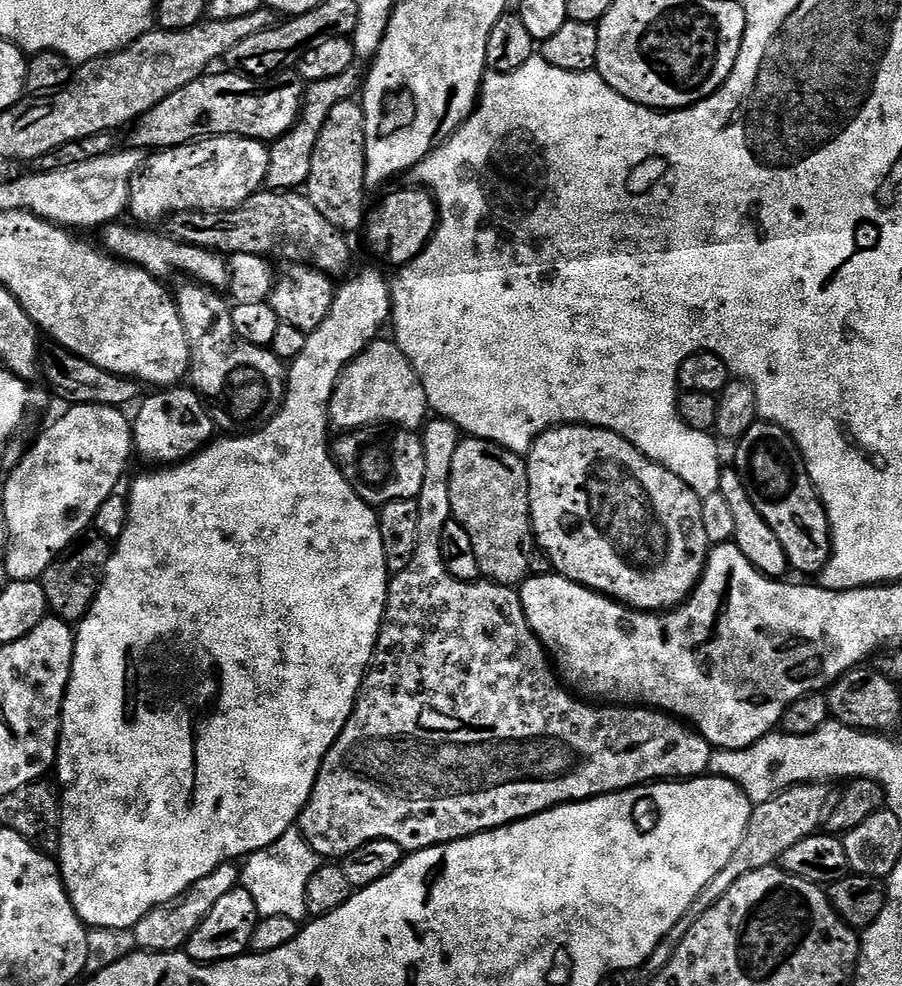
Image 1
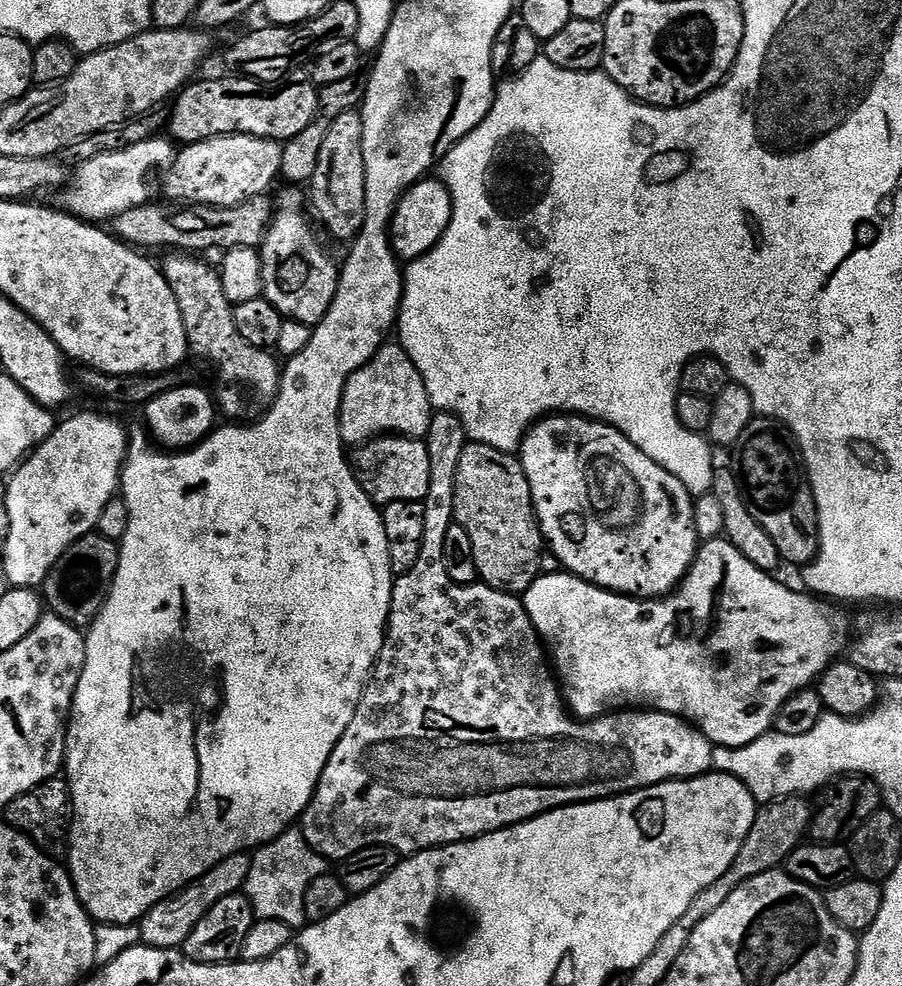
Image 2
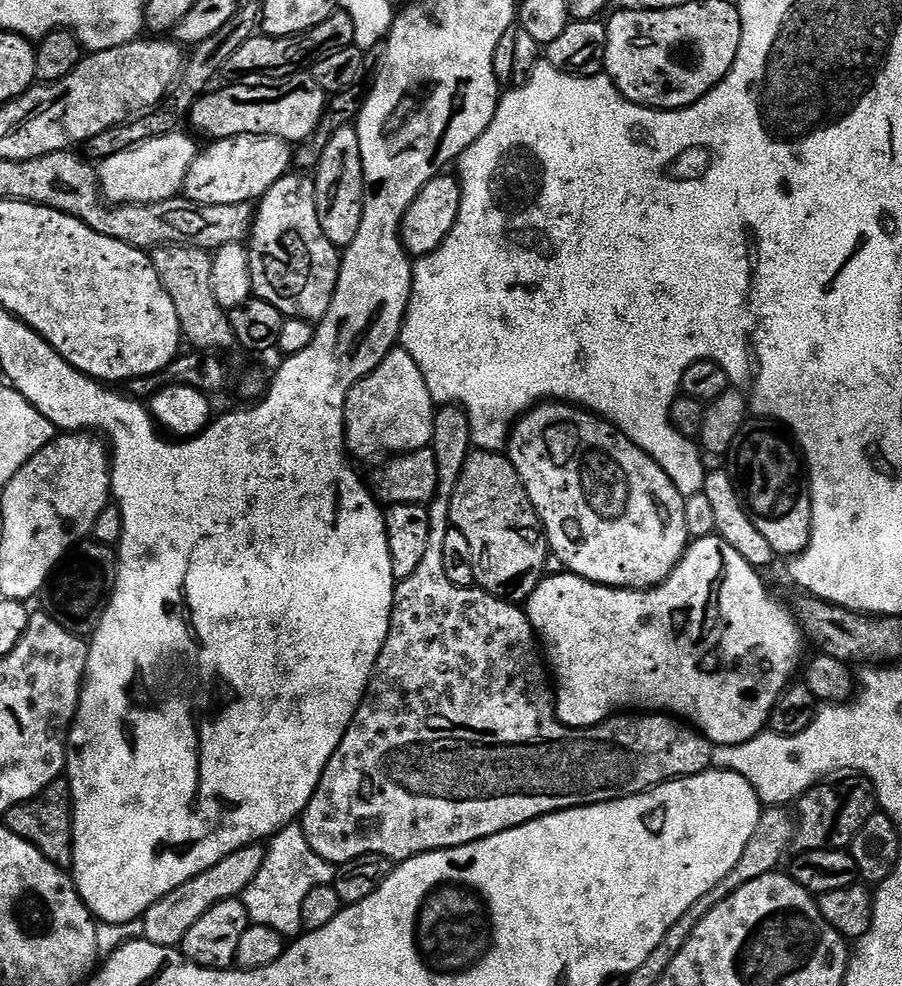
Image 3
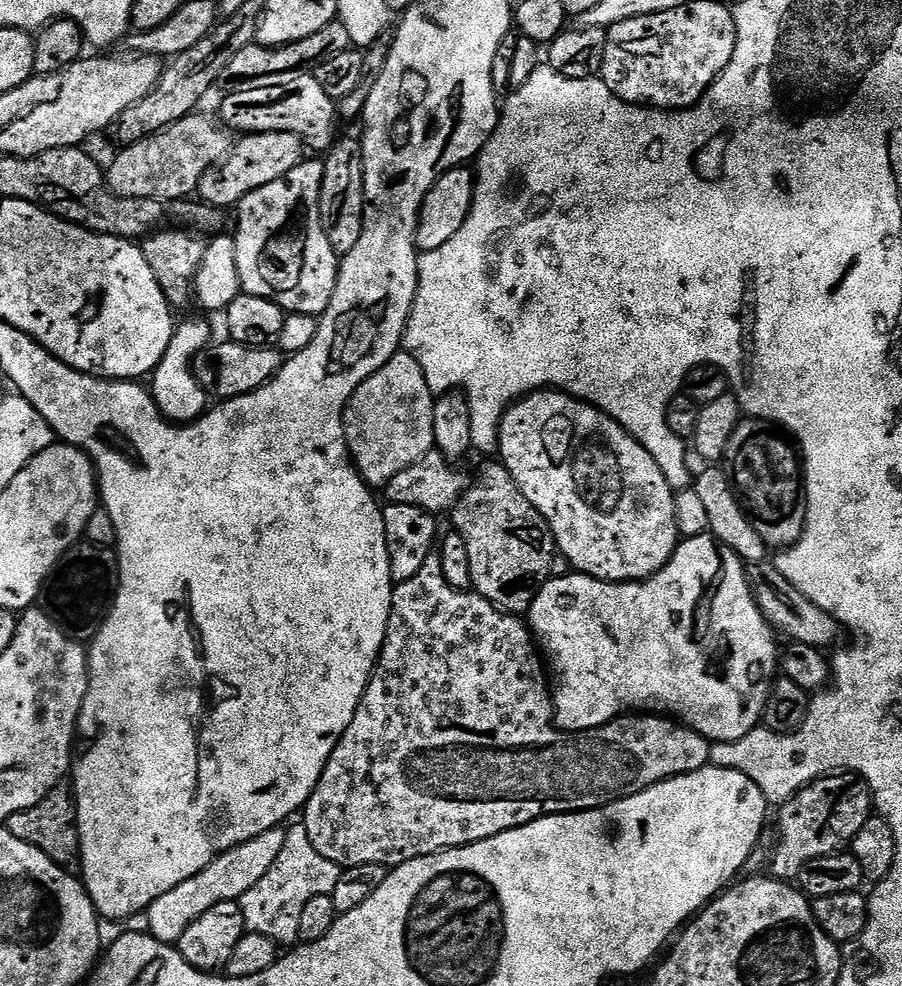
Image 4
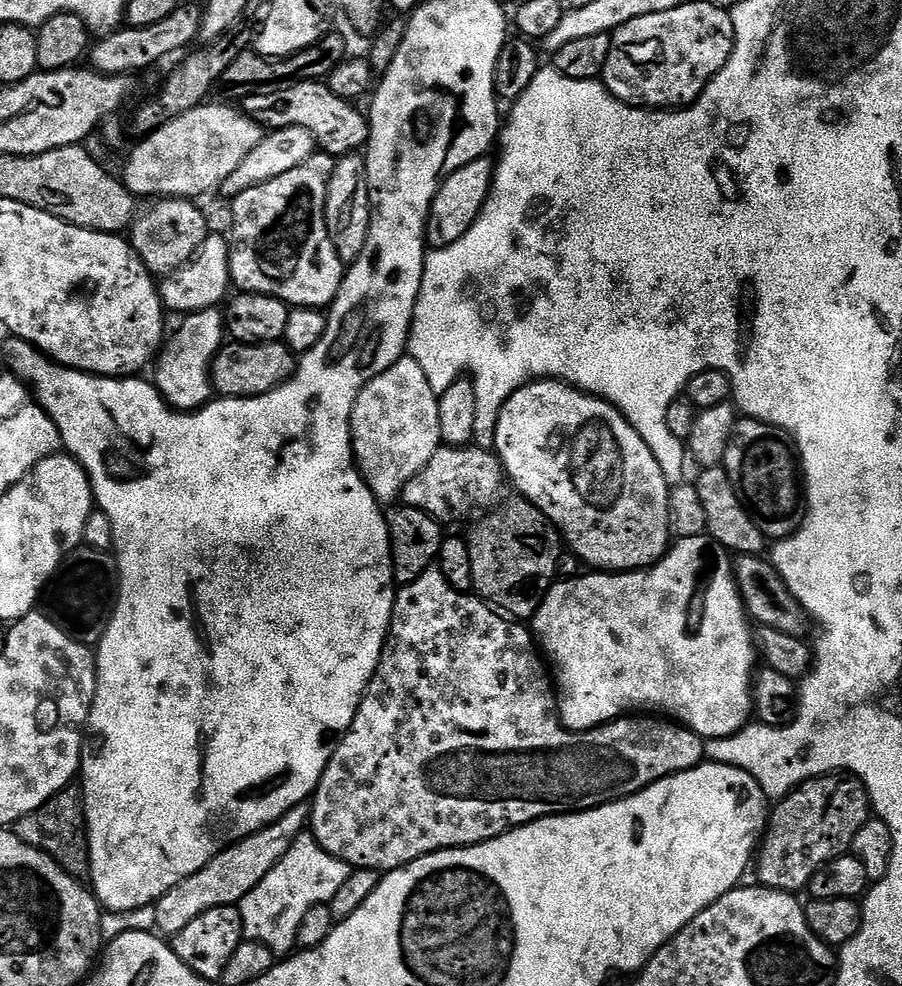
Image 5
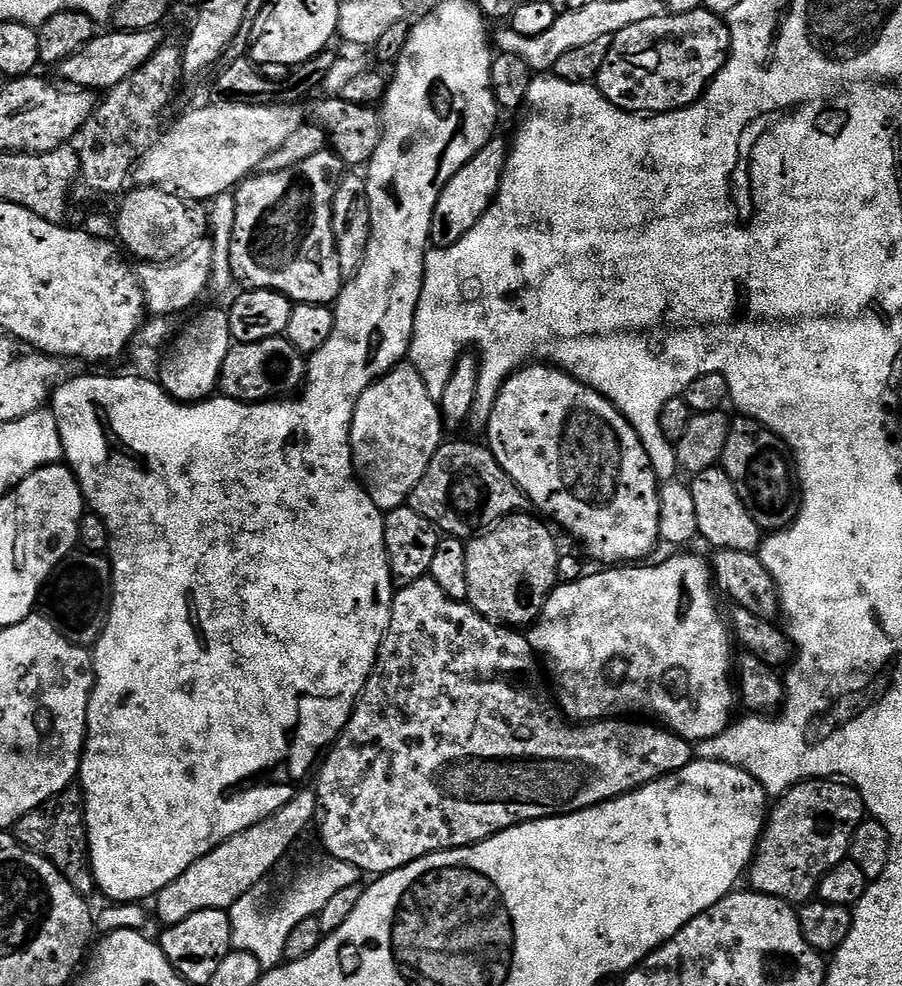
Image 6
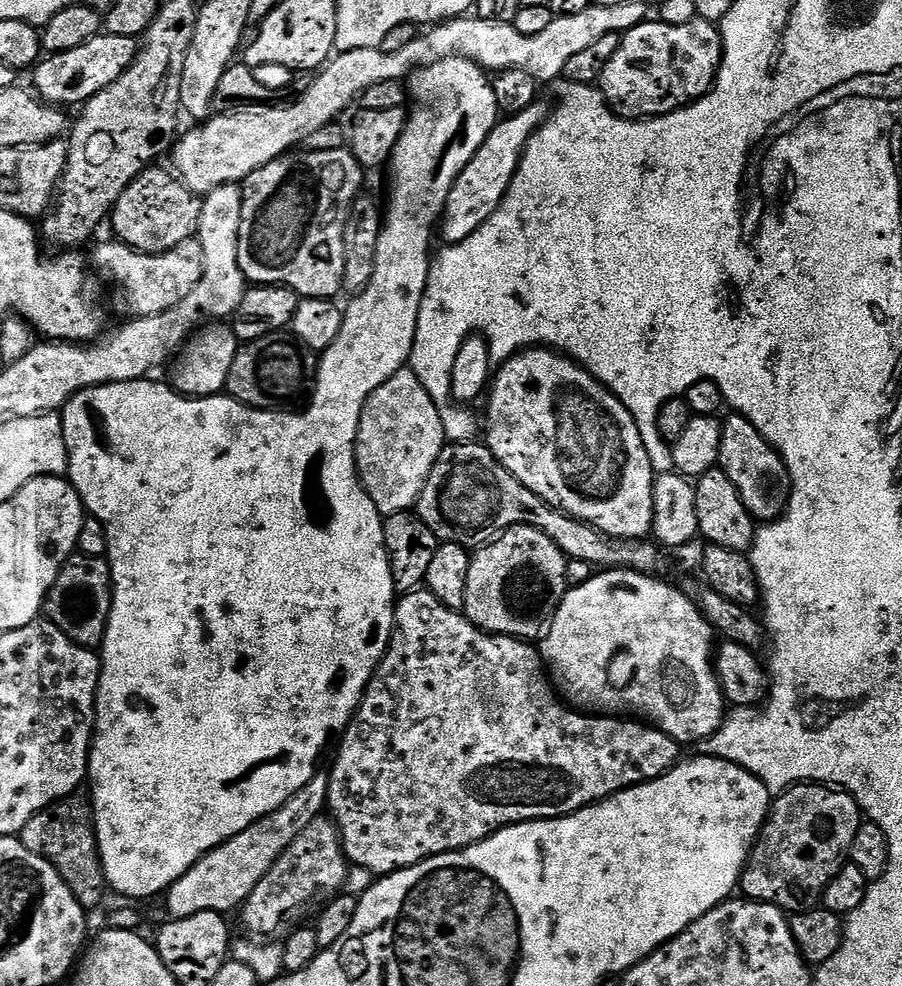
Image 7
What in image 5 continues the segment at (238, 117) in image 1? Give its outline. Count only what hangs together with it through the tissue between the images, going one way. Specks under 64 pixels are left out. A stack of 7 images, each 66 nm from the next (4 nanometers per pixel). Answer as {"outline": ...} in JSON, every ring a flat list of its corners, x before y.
{"outline":[[297,80,287,86,277,86,272,92,248,96,242,102,242,111,262,126,269,129,298,126,310,130,316,139,317,149,327,152,333,158,339,158,348,152,360,152,368,142,368,118,351,100,338,98,327,83,320,80]]}

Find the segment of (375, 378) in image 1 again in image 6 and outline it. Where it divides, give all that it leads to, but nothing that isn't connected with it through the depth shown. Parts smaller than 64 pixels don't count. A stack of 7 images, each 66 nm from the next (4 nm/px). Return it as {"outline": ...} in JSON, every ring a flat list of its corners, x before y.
{"outline":[[401,362,391,368,385,376,375,380,358,398,356,409,352,415,352,470,366,494,386,513,395,508,405,507,418,482,428,472,434,454,440,449,446,425,440,415,440,405,437,400,430,398,430,390,426,390,426,382,422,382,422,374,414,370,411,363]]}

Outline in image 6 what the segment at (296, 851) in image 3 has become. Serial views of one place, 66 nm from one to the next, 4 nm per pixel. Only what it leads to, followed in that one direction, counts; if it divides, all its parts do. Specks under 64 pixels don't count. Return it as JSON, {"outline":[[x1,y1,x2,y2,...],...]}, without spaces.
{"outline":[[327,863,322,868,308,868,302,871,295,878,290,892,284,893,274,902,258,898,257,891,247,891,228,910,233,949,254,955,261,969,279,967,283,963,287,939,290,938,294,927,308,917,317,917,339,890,363,881,364,874,349,863]]}

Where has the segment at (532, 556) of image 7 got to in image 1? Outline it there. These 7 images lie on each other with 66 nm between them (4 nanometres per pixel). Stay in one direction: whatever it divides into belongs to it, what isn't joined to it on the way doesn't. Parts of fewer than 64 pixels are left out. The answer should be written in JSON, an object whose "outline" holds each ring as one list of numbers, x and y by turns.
{"outline":[[461,439,458,450,454,450,454,463,450,466,450,506,452,519,464,527,466,534,470,534,470,542,474,542,481,577,493,584,523,584,530,575,532,553,538,548,530,514,527,459,489,440]]}

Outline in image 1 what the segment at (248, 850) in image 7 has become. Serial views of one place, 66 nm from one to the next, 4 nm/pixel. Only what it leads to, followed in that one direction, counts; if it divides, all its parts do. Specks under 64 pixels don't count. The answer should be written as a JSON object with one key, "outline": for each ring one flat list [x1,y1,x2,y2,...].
{"outline":[[235,863,220,864,218,870,206,874,206,878,194,882,194,886,187,888,177,900,171,900,150,910,150,914,146,914,146,918,142,918,142,922,136,924,134,931,137,949,146,952,181,951,194,934,194,930,198,930,198,926,206,918,206,914,210,914,210,910,214,910,214,905,225,894,230,894,230,890,237,888,240,883,241,869]]}

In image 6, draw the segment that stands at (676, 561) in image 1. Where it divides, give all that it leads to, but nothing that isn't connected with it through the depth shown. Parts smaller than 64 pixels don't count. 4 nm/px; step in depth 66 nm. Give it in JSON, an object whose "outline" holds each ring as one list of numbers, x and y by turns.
{"outline":[[543,362,529,364,527,368,520,368,513,372,512,377,502,386,502,390,494,402,486,435,488,435,488,440,486,439,487,448,494,454,498,466,502,466,502,470,506,470,506,474,510,474,512,481,519,486,527,503,533,504,537,508,535,511,541,517,551,521,557,529,559,529,558,527,565,528,594,559,601,560,601,565,620,566,625,562,647,561,644,559,655,550,656,544,661,543,660,527,658,526,661,485,656,479,652,469,652,460,647,457,640,436,630,426,626,417,601,392,595,392,590,386,578,382,569,372,563,372,560,368,551,367]]}

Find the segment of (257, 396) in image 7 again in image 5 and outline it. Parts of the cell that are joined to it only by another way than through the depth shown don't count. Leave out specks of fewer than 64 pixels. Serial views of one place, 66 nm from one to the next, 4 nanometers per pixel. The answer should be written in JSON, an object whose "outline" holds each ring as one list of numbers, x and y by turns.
{"outline":[[275,340,265,344,238,344,228,342,212,358,211,385,215,395,229,400,245,400,266,394,285,384,296,371,297,357,287,344]]}

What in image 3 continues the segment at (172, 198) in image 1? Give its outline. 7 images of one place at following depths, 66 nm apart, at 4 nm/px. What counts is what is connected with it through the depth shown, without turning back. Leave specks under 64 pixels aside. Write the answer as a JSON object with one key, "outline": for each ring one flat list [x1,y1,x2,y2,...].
{"outline":[[235,136,225,140,212,140,209,148,201,147,184,179,182,196,206,206,230,206,231,204,252,204,274,186,282,177,289,175,294,164,294,152,287,140,273,136]]}

